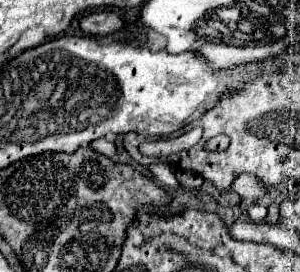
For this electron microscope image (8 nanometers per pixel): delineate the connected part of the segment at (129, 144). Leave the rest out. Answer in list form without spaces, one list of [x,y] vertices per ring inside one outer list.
[[[127,133],[127,135],[123,137],[123,147],[125,147],[125,151],[127,151],[139,165],[149,165],[149,163],[151,163],[151,157],[145,157],[145,155],[139,153],[139,145],[146,139],[146,137],[137,135],[137,133]]]

